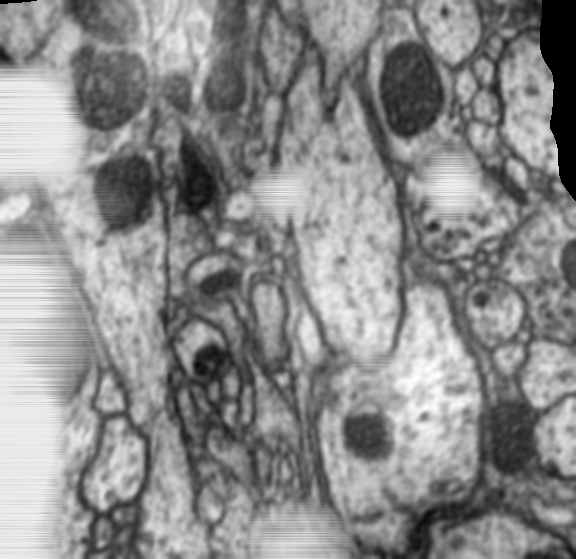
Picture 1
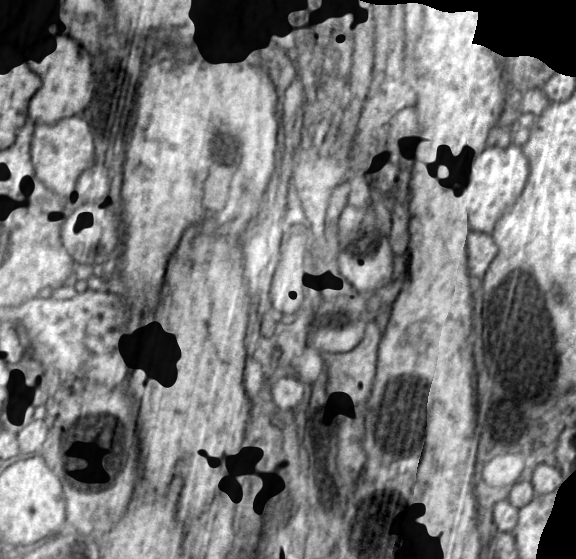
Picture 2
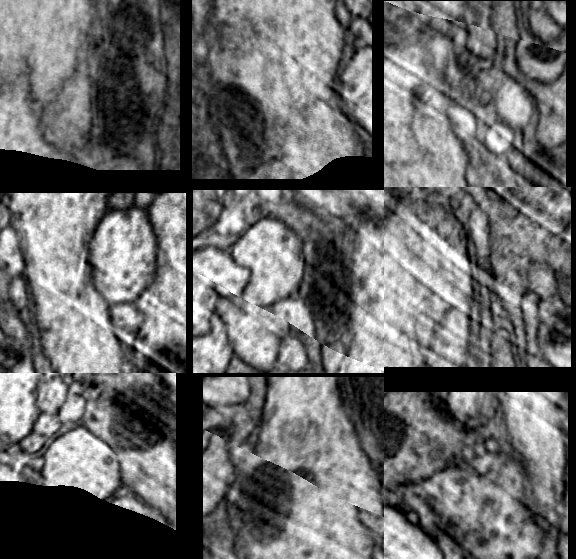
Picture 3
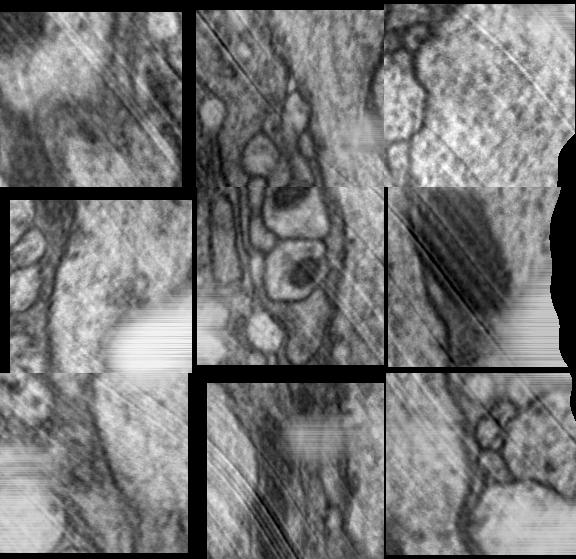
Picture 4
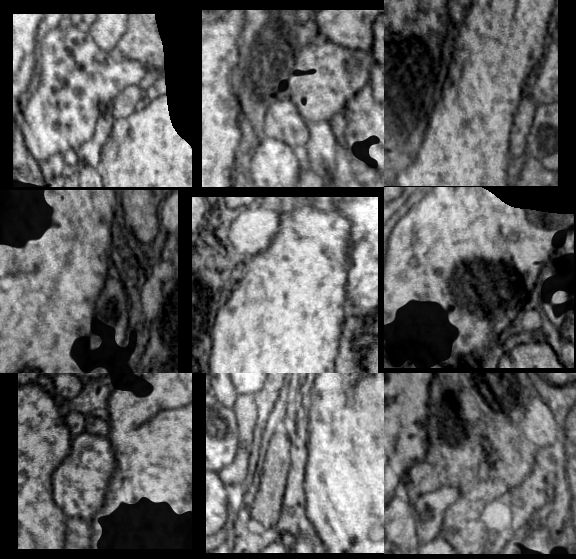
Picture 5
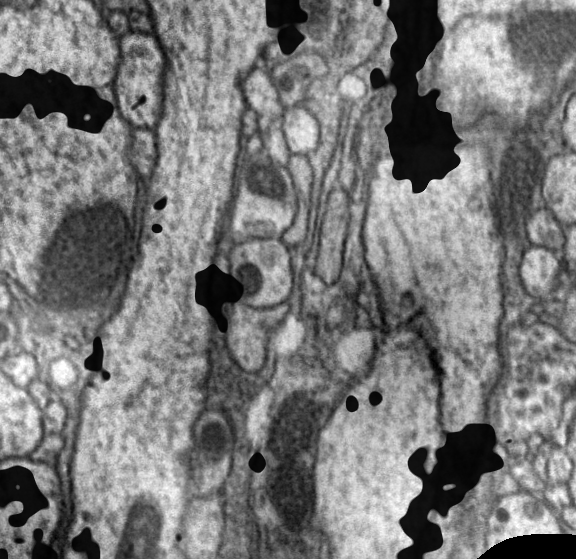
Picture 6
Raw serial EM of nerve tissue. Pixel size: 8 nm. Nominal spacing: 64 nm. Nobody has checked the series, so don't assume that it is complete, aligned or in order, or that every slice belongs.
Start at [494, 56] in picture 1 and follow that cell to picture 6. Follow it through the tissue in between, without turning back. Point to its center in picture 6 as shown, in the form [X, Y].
[572, 517]

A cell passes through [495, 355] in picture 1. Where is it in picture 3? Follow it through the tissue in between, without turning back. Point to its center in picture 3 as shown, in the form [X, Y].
[292, 359]

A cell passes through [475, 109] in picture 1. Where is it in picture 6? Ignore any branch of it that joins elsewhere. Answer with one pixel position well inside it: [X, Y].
[560, 468]

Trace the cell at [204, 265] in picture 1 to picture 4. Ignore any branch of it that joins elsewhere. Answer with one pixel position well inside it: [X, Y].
[295, 269]

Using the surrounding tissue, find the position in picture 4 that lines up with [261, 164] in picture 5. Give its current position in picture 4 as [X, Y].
[28, 292]

